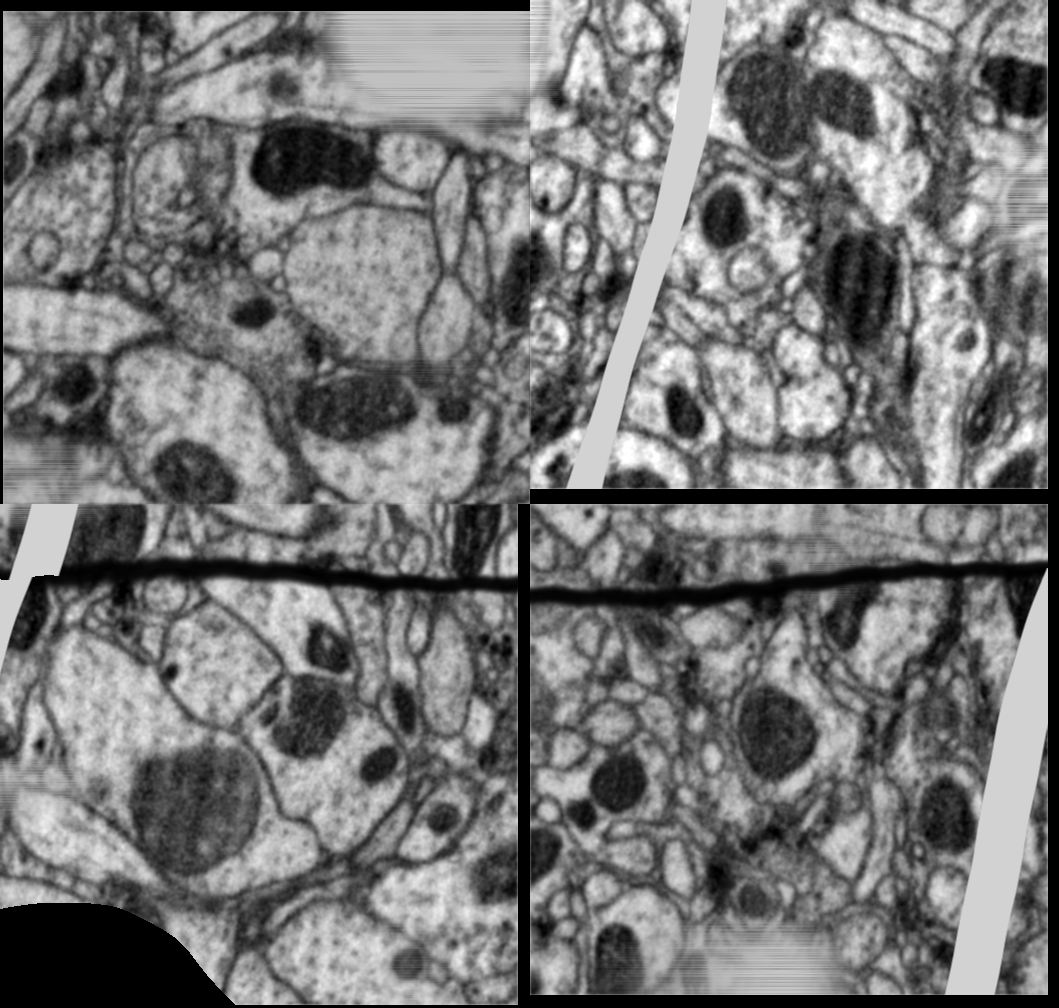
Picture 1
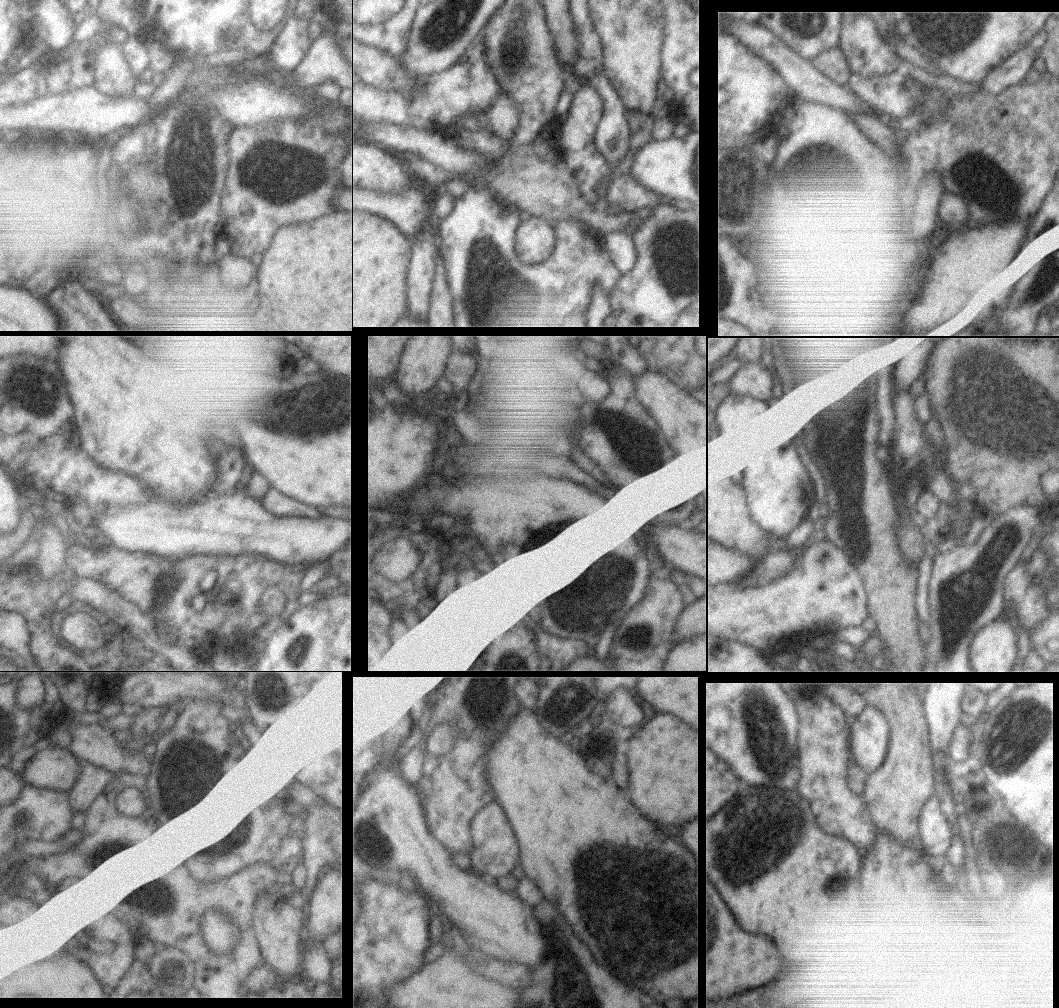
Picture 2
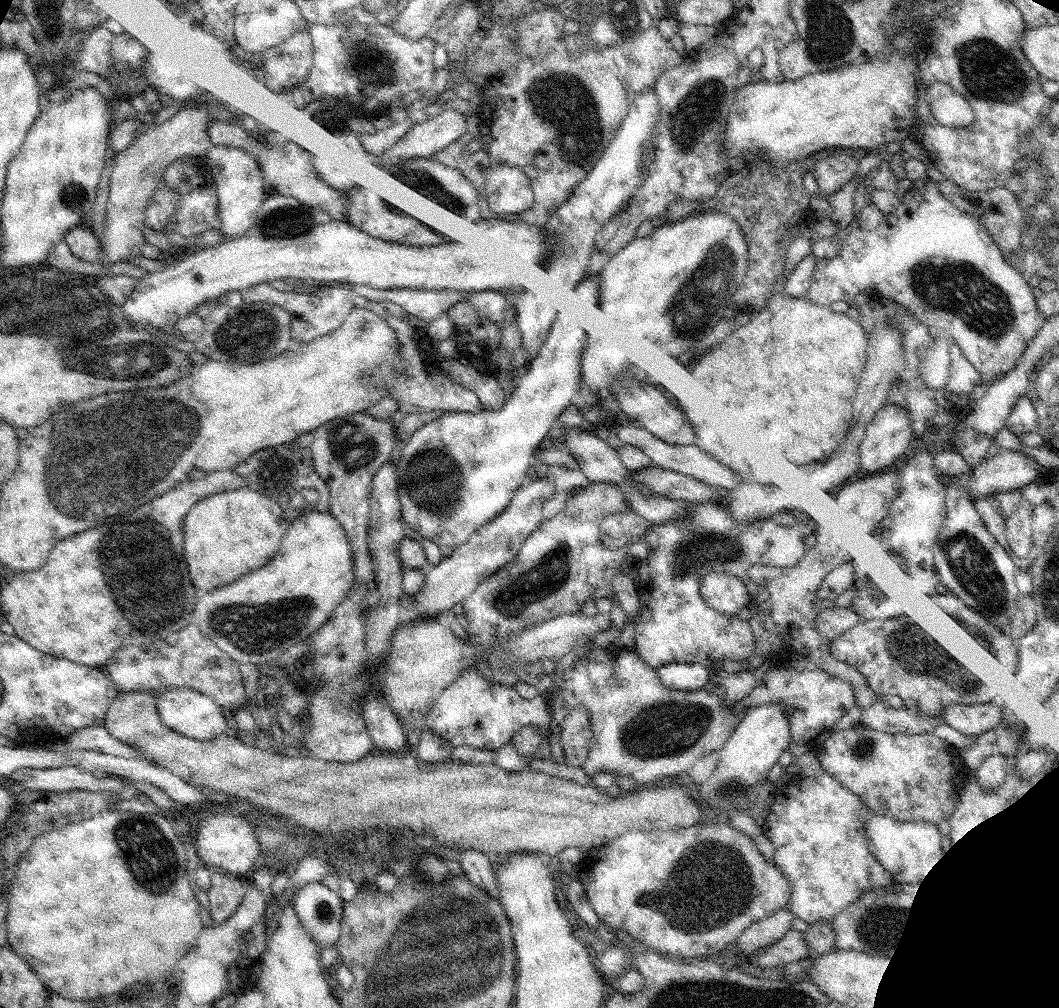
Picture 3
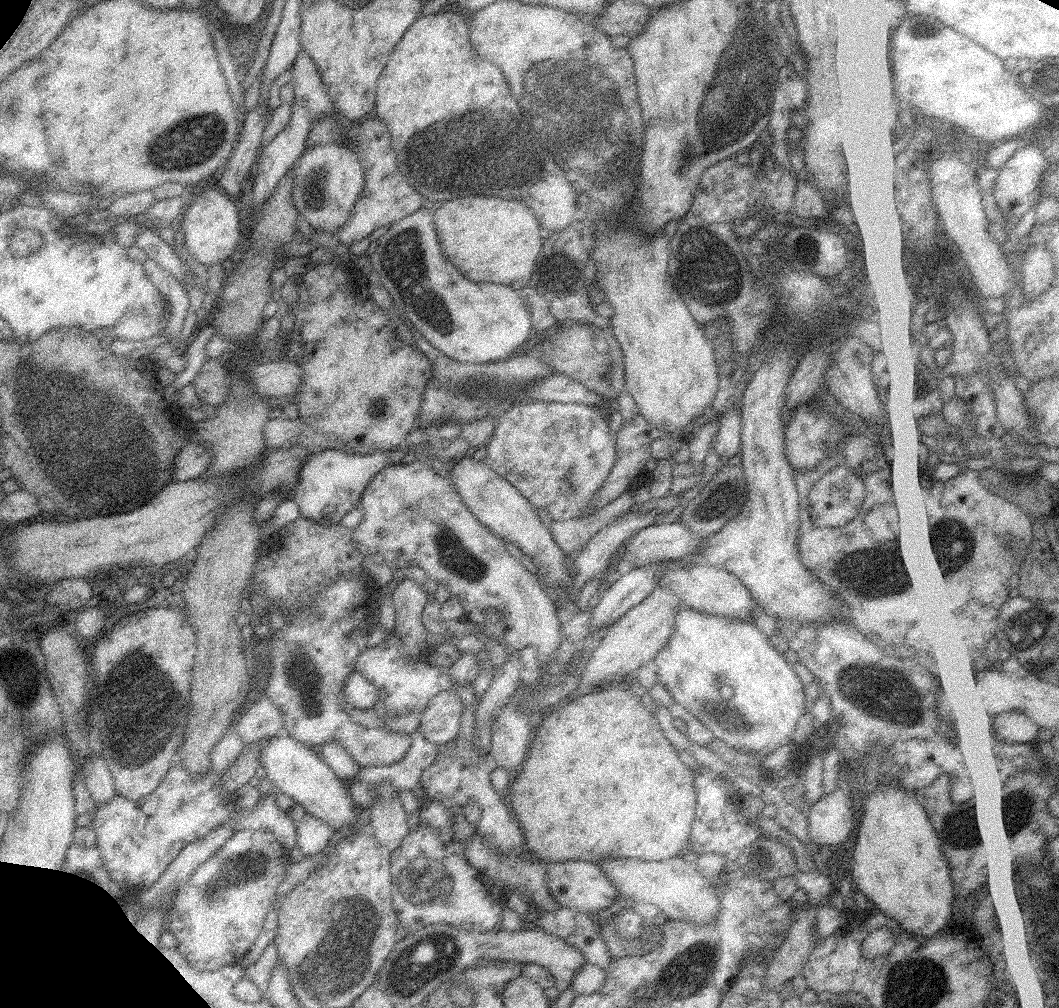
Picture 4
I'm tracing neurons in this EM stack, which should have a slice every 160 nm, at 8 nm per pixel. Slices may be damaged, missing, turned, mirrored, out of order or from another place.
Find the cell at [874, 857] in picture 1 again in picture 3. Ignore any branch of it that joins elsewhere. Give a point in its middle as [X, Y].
[240, 189]

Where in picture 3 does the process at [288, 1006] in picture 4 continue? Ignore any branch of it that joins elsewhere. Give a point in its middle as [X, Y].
[977, 719]

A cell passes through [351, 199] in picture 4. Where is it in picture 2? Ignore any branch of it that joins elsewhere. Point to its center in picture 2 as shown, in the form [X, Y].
[869, 744]

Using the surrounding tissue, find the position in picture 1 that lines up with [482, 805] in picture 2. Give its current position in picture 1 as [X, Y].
[18, 693]

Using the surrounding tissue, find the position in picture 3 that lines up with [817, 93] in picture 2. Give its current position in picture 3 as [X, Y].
[784, 911]

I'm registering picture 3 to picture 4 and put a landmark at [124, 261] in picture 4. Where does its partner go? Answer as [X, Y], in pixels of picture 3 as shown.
[269, 919]

